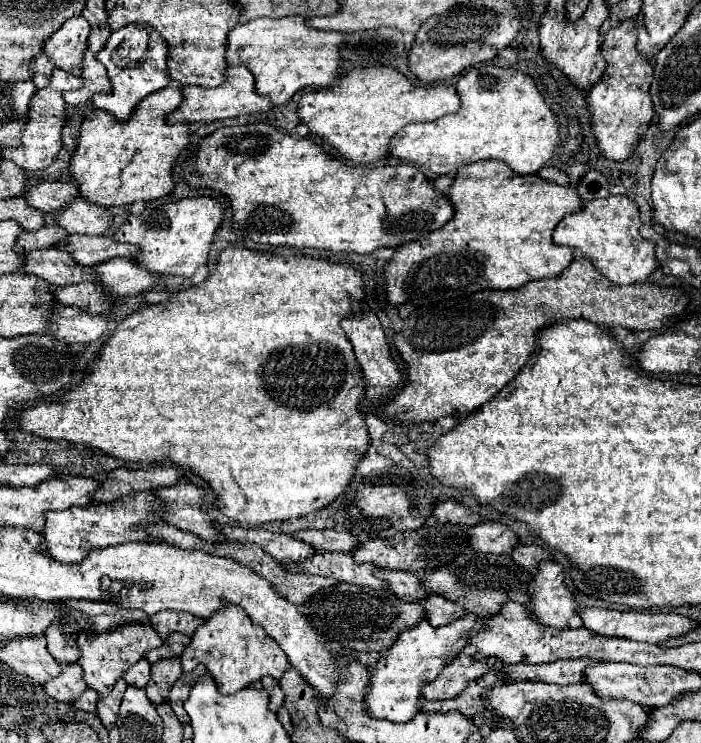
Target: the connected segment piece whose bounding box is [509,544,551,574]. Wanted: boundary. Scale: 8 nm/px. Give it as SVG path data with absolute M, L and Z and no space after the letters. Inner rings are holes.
M517 544L513 548L513 554L509 554L509 556L517 566L521 566L523 570L527 570L531 574L533 574L533 570L537 570L537 564L541 560L549 560L551 558L549 552L543 550L541 546L523 546L523 544Z

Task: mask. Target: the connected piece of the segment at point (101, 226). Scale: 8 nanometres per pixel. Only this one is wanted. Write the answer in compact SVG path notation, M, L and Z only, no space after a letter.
M75 198L67 208L63 208L55 222L67 230L67 234L103 234L113 218L107 208Z

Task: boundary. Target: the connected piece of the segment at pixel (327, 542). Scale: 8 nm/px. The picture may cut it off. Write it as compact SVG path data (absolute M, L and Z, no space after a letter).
M301 530L295 532L293 538L299 538L307 544L311 544L315 550L325 552L351 552L357 546L357 538L349 532L337 532L337 530Z

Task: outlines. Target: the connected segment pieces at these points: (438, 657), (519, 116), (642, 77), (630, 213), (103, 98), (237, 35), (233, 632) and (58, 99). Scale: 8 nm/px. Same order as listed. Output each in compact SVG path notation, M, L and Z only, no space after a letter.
M475 616L459 618L451 624L433 628L427 620L417 626L403 630L387 650L381 652L377 664L369 670L369 690L365 698L365 712L371 718L387 718L391 722L409 722L417 712L417 702L421 698L421 688L437 678L449 660L453 660L459 650L467 644L467 638L473 632L481 632L483 622Z
M483 64L483 66L469 68L455 84L455 90L461 100L459 112L443 116L433 122L409 124L409 126L401 128L401 132L397 132L391 138L387 156L417 164L433 174L453 174L463 164L491 160L491 158L503 160L517 174L535 174L553 156L553 150L559 142L559 124L557 124L555 114L549 110L549 106L541 98L539 90L535 88L533 78L529 78L513 68L497 68L497 66Z
M625 20L617 28L605 34L601 44L601 54L607 62L607 70L601 80L589 90L587 104L591 112L593 134L599 150L607 160L623 162L631 156L637 142L645 136L653 120L653 104L649 98L649 82L653 78L653 66L645 56L637 54L637 26L635 20Z
M607 196L583 202L579 212L567 214L553 232L553 242L557 246L575 248L575 252L593 262L593 266L611 282L635 284L645 282L649 274L657 268L653 242L641 238L639 234L639 208L627 196Z
M129 24L117 32L113 32L105 48L95 54L95 58L105 66L107 76L111 80L109 92L97 92L91 98L91 104L95 108L101 108L109 114L113 114L117 120L129 118L137 102L141 102L145 96L169 86L173 80L167 76L167 46L165 40L153 32L152 28L143 28L141 24Z
M257 18L257 20L241 20L237 26L227 34L227 64L229 66L245 66L251 70L255 78L255 92L267 96L273 104L287 102L297 90L305 86L333 86L337 82L337 68L341 64L339 46L343 44L345 34L341 32L323 32L309 28L305 18Z
M225 606L217 618L209 618L209 622L201 624L191 644L185 648L181 656L181 666L185 672L191 672L197 664L205 664L209 674L213 676L221 694L233 694L237 690L247 688L251 682L261 680L263 676L271 676L281 680L285 670L289 668L287 654L261 630L261 626L253 626L237 606Z
M55 68L49 80L49 86L37 90L29 102L29 112L27 112L27 124L21 136L21 146L19 148L3 148L1 156L5 160L11 160L23 170L41 170L53 164L55 156L61 150L61 130L65 124L65 100L63 92L65 90L77 90L81 86L81 78L65 74L63 70Z

